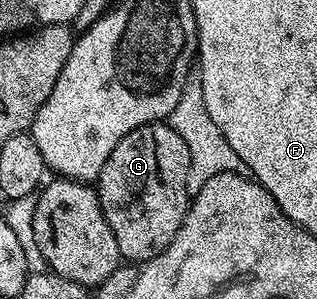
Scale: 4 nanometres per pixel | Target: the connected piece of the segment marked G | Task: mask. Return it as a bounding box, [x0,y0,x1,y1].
[97,123,190,263]

